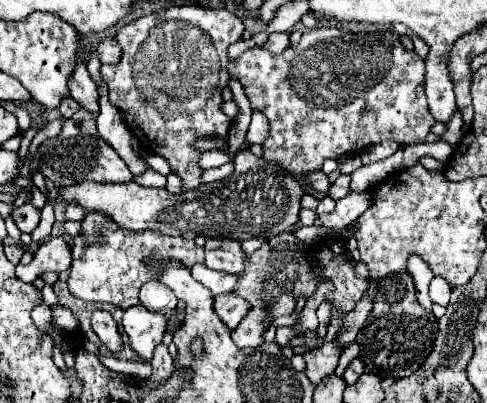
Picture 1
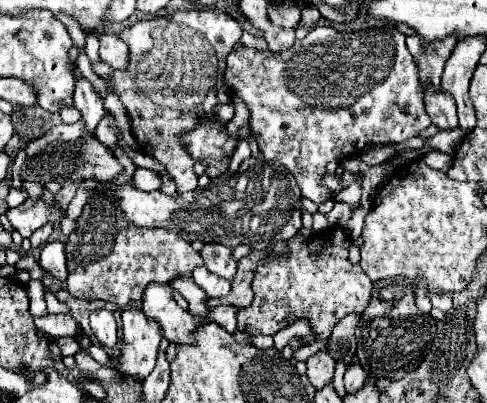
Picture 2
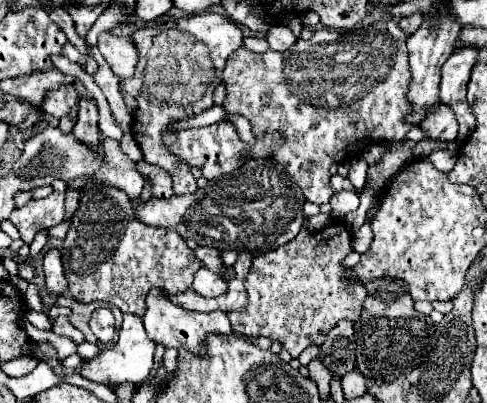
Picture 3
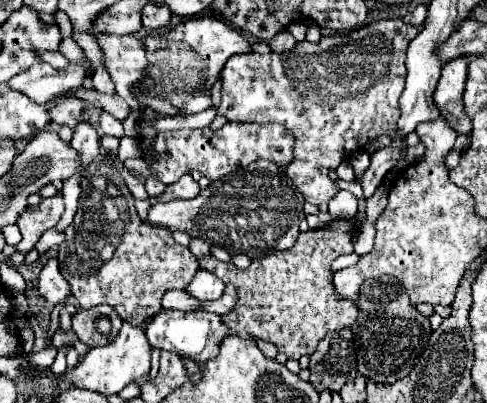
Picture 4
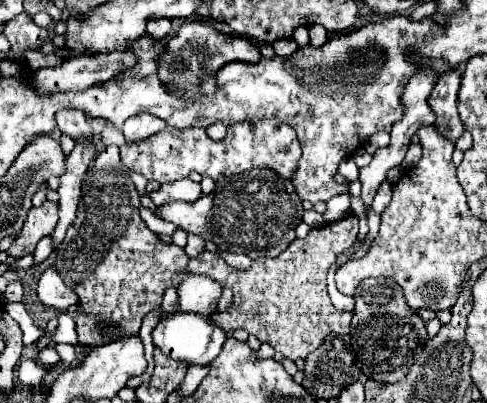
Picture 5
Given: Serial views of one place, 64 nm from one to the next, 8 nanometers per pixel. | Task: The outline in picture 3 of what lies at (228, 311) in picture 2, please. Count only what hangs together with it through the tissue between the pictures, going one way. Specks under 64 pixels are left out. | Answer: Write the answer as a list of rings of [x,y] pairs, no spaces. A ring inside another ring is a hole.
[[[148,292],[148,300],[146,300],[146,312],[144,312],[144,326],[148,336],[158,342],[164,344],[166,348],[186,348],[190,352],[196,354],[204,354],[204,338],[206,334],[214,332],[214,334],[232,334],[232,324],[228,320],[228,312],[192,312],[192,310],[184,310],[180,306],[176,306],[166,292]]]

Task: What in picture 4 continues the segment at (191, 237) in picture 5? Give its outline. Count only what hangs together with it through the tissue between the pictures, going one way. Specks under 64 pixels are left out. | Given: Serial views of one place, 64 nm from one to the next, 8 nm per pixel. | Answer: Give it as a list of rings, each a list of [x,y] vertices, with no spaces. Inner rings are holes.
[[[194,238],[192,242],[190,242],[190,252],[200,260],[200,256],[210,256],[210,244],[206,244],[204,240],[198,240],[198,238]]]

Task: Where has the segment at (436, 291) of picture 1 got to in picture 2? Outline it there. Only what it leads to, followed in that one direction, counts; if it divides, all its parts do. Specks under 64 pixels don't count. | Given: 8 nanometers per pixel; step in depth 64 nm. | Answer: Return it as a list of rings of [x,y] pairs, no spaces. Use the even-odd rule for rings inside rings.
[[[432,292],[430,300],[432,300],[434,308],[440,308],[444,312],[448,312],[452,306],[452,296],[448,296],[448,292]]]

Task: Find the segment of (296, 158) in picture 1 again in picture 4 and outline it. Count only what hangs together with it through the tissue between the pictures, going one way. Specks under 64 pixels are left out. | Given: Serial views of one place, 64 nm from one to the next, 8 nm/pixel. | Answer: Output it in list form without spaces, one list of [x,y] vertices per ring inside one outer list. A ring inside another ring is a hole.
[[[378,20],[348,34],[322,36],[316,44],[298,42],[282,60],[276,52],[232,56],[220,74],[220,114],[230,122],[284,124],[296,138],[294,148],[300,148],[294,150],[294,162],[288,164],[286,174],[306,202],[314,206],[328,202],[338,192],[328,172],[350,158],[360,148],[360,140],[364,146],[378,136],[396,140],[406,48],[418,32],[420,28],[406,26],[402,20]]]

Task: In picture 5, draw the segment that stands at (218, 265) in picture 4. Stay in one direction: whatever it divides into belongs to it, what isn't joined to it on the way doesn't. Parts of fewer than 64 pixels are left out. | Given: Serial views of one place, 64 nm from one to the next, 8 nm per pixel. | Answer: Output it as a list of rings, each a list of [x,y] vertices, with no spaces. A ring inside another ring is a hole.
[[[352,214],[348,218],[330,222],[326,226],[320,228],[312,228],[308,232],[306,238],[296,238],[284,252],[275,258],[258,258],[252,260],[252,266],[248,270],[236,270],[232,266],[228,266],[218,254],[212,254],[208,250],[204,250],[200,256],[192,258],[188,262],[188,272],[192,274],[206,274],[214,280],[218,280],[222,286],[230,286],[234,290],[234,298],[232,298],[232,306],[226,312],[216,312],[212,316],[214,324],[218,328],[222,328],[224,332],[234,332],[236,328],[244,328],[248,334],[254,334],[260,342],[268,342],[274,350],[282,352],[288,360],[298,360],[298,358],[306,358],[310,352],[314,352],[318,348],[318,344],[322,344],[324,336],[328,334],[348,334],[350,332],[350,322],[352,322],[352,312],[346,310],[338,310],[328,296],[326,290],[326,274],[328,268],[332,264],[332,260],[338,258],[338,254],[344,254],[346,250],[352,248],[352,244],[358,238],[358,218]],[[300,338],[308,344],[308,346],[300,346]]]

